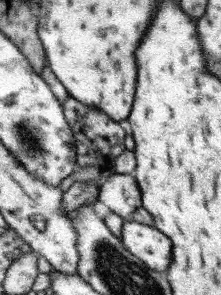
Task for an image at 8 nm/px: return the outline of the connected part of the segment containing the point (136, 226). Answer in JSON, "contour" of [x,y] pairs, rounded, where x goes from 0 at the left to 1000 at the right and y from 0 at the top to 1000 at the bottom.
{"contour":[[[561,742],[538,810],[670,912],[738,922],[769,898],[774,817],[692,766]]]}

